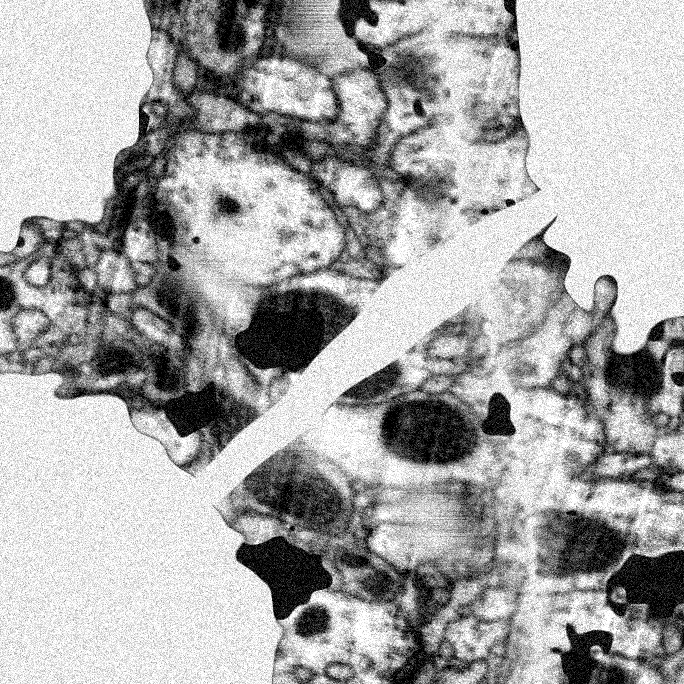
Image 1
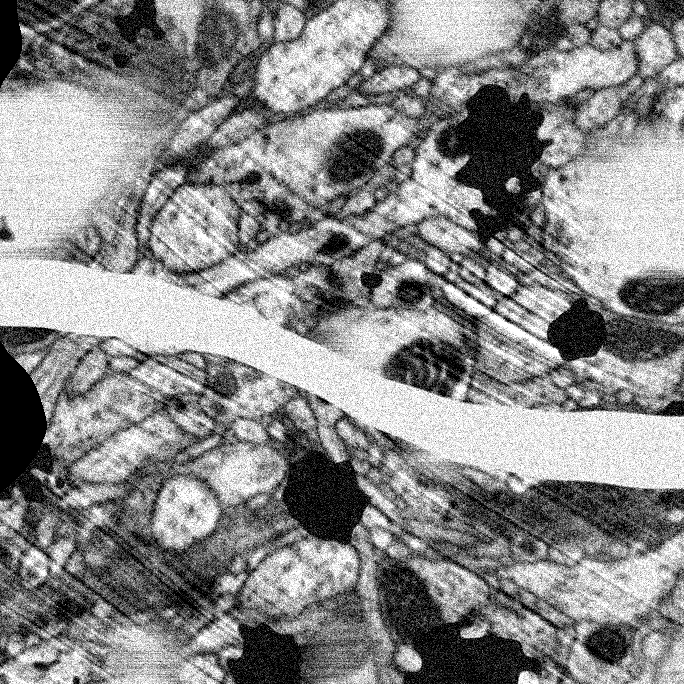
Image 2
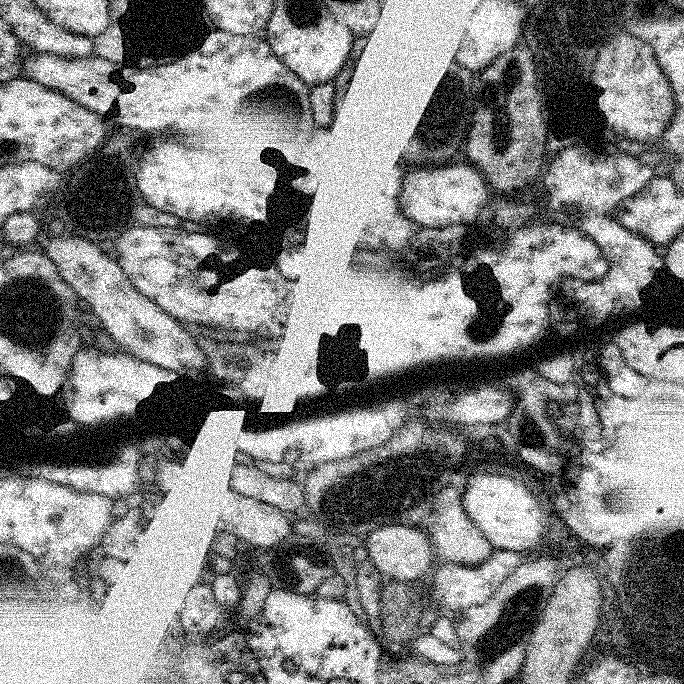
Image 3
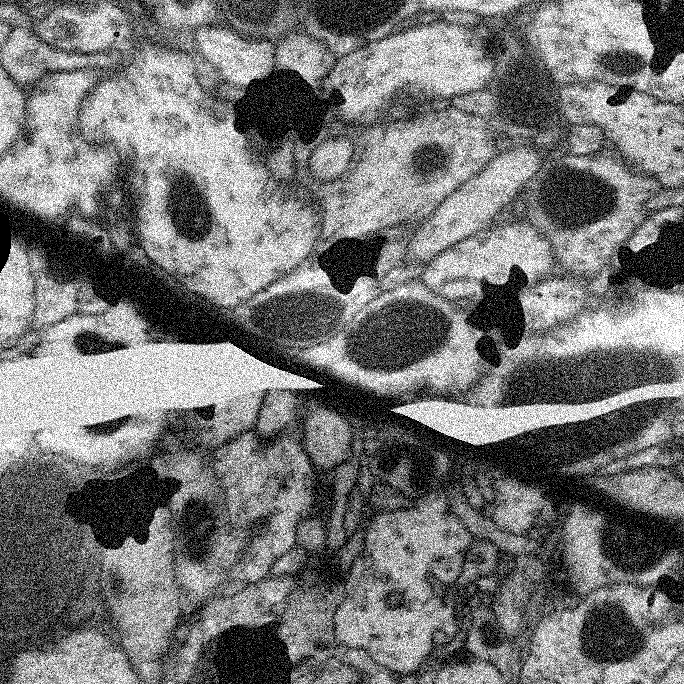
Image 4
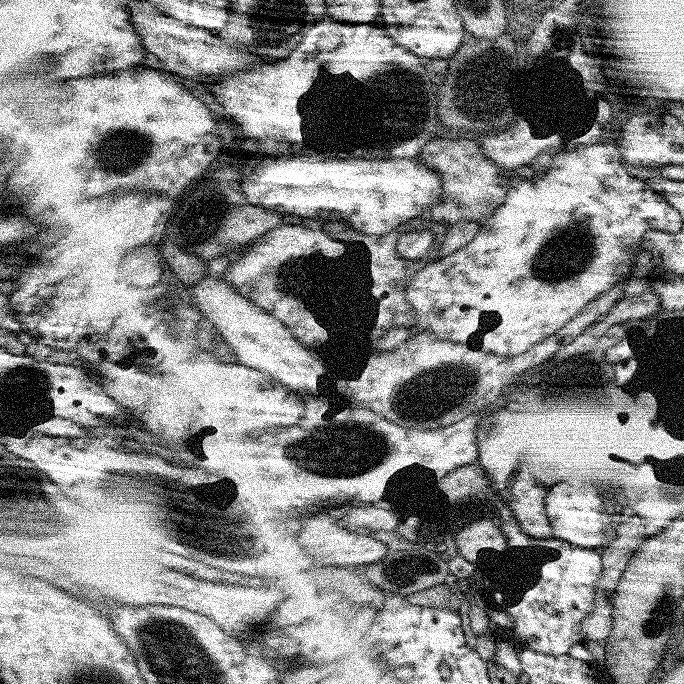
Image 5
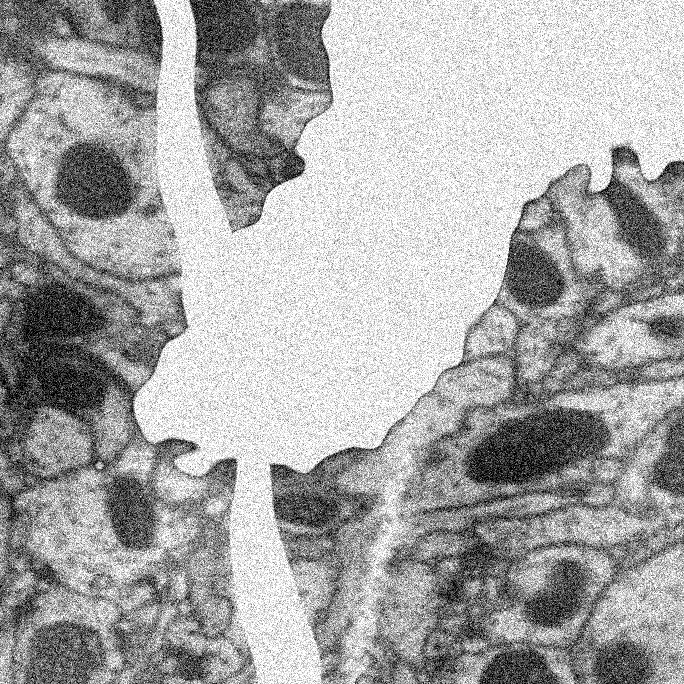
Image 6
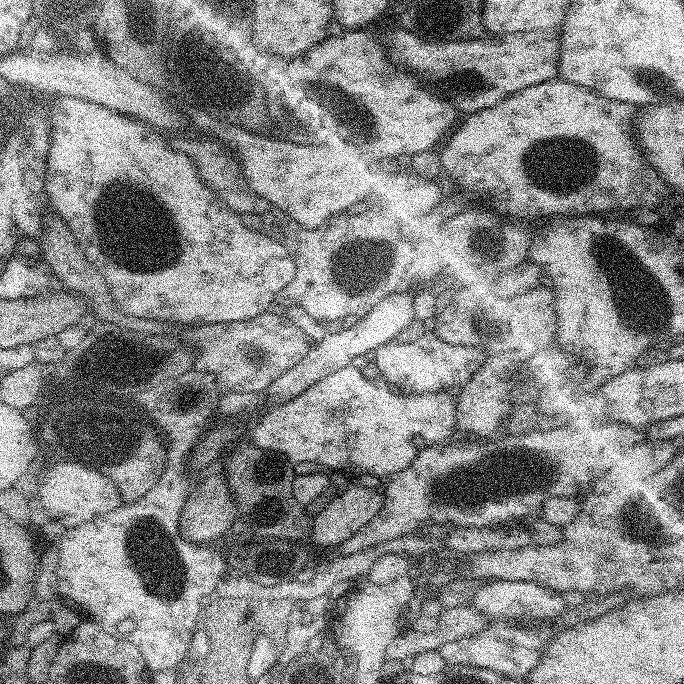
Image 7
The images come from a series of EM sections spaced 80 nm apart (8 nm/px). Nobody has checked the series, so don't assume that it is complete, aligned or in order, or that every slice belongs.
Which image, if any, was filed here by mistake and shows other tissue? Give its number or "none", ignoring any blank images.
2

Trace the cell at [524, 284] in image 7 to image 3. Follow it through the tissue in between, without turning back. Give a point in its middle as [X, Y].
[23, 229]

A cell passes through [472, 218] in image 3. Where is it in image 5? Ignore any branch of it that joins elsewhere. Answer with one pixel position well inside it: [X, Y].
[509, 152]

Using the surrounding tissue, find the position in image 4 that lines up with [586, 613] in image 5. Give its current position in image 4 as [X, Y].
[211, 536]

